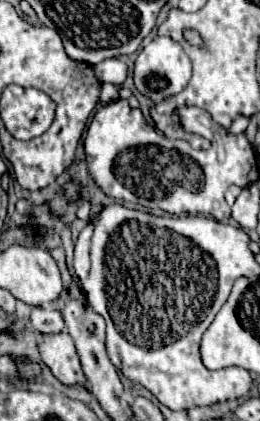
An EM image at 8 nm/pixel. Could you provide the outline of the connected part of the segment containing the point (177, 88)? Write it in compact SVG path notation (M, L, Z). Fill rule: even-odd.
M158 36L148 46L142 48L142 52L136 56L134 62L134 86L140 94L150 98L154 104L168 100L170 96L182 92L190 80L190 58L184 54L182 46L174 42L172 38Z

